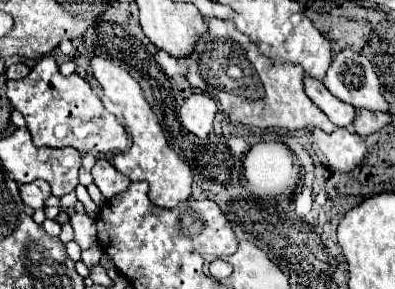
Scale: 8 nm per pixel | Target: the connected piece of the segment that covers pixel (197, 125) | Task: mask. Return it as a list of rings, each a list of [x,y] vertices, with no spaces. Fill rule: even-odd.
[[[193,93],[189,99],[185,99],[179,109],[179,120],[187,131],[199,135],[199,133],[209,133],[209,127],[213,127],[215,113],[217,113],[217,103],[209,95]]]

